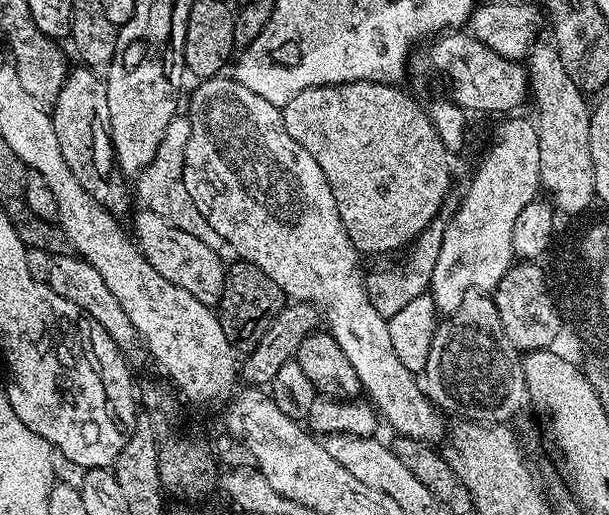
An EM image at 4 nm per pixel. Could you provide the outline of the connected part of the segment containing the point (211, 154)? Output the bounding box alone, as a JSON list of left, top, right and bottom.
[184,74,446,445]

